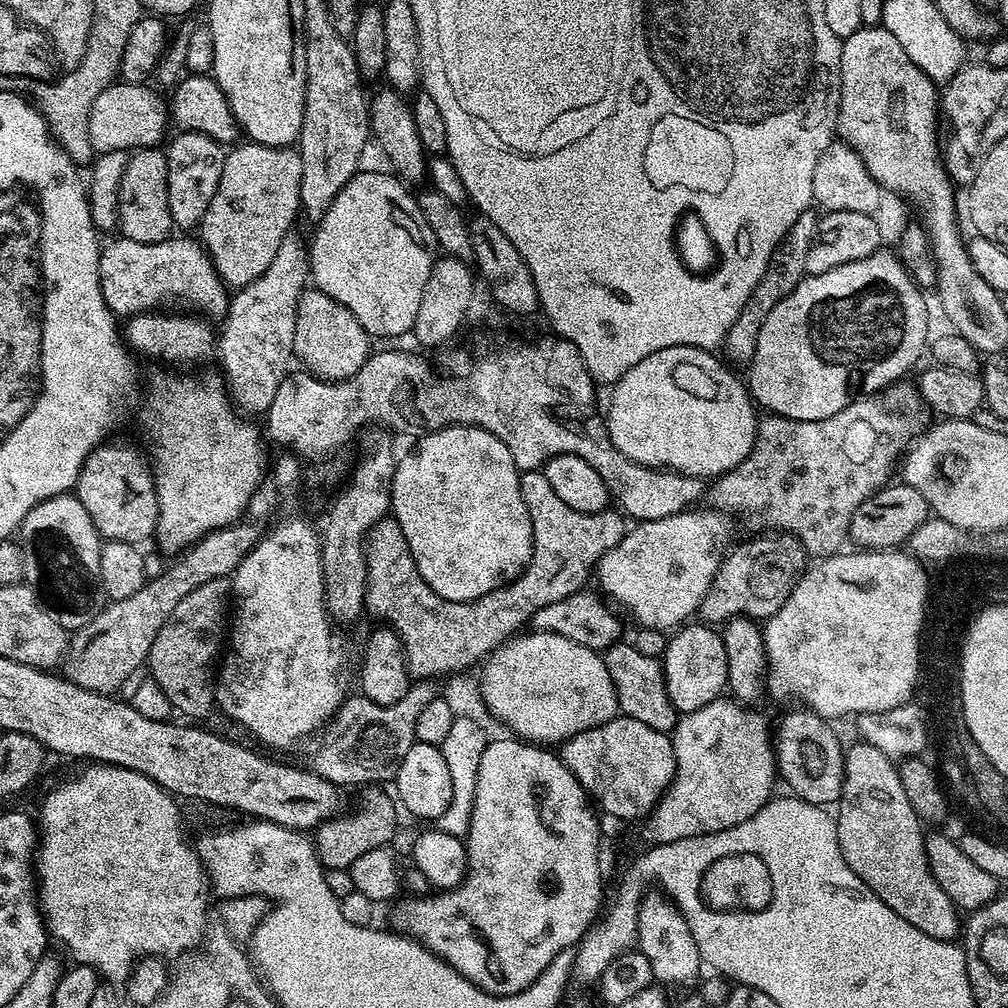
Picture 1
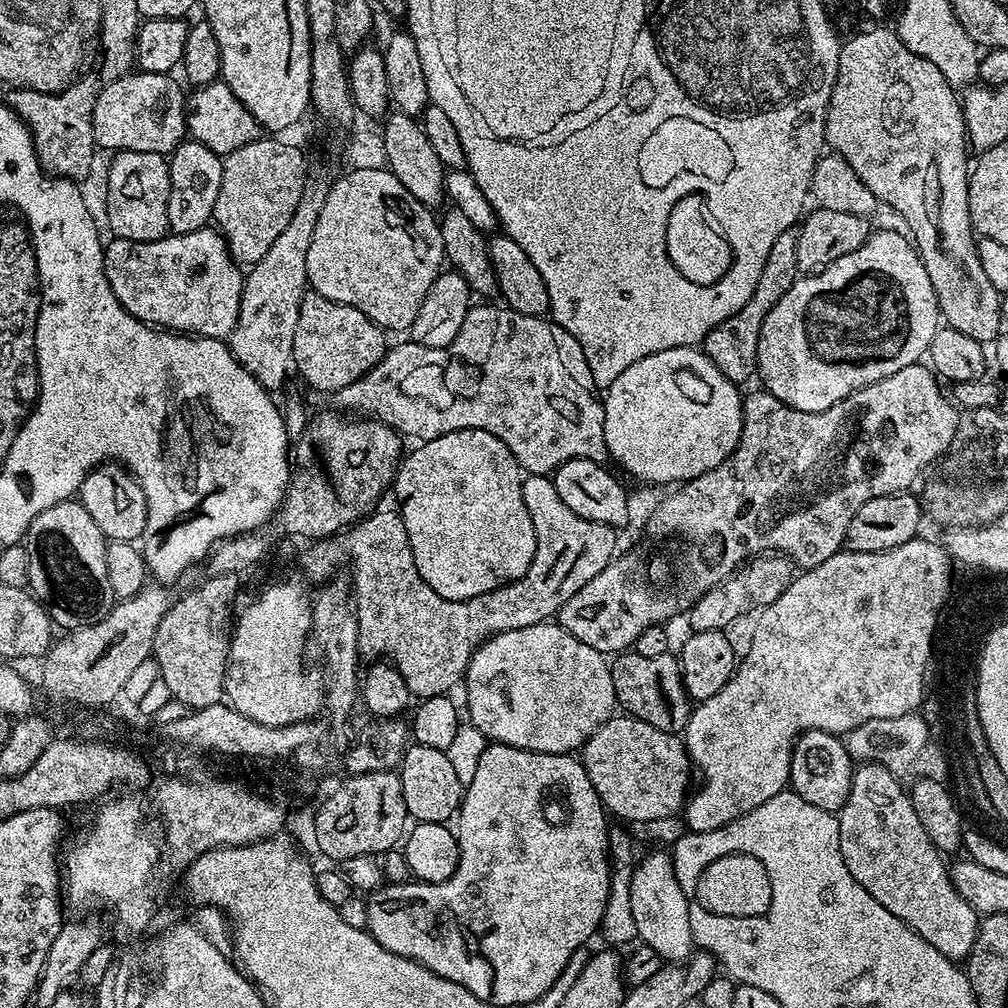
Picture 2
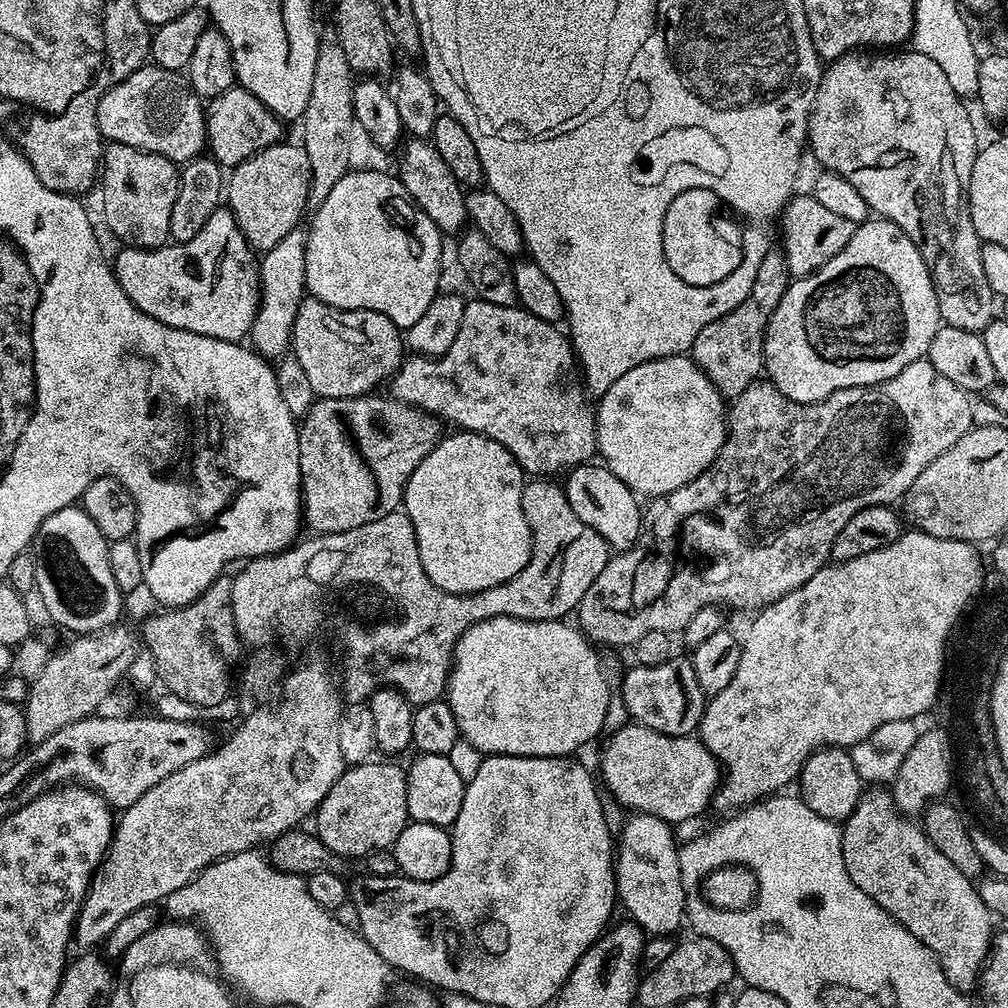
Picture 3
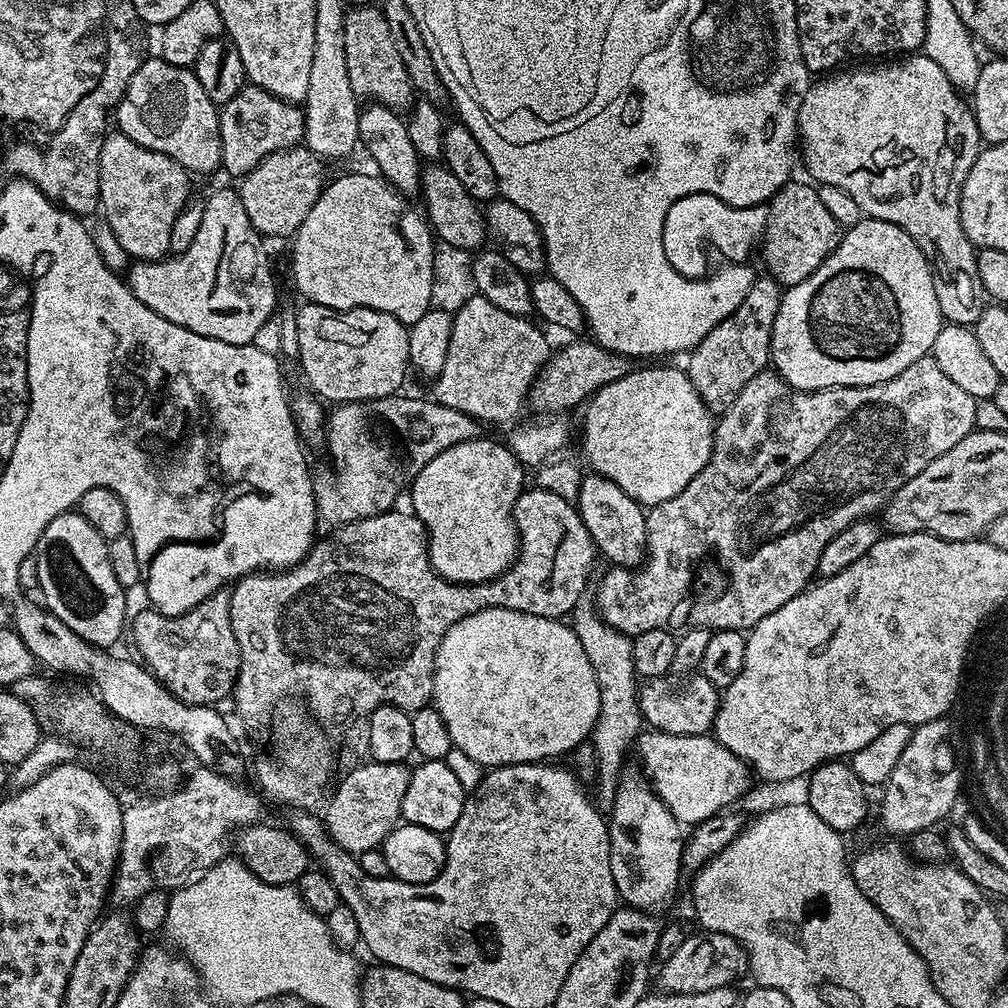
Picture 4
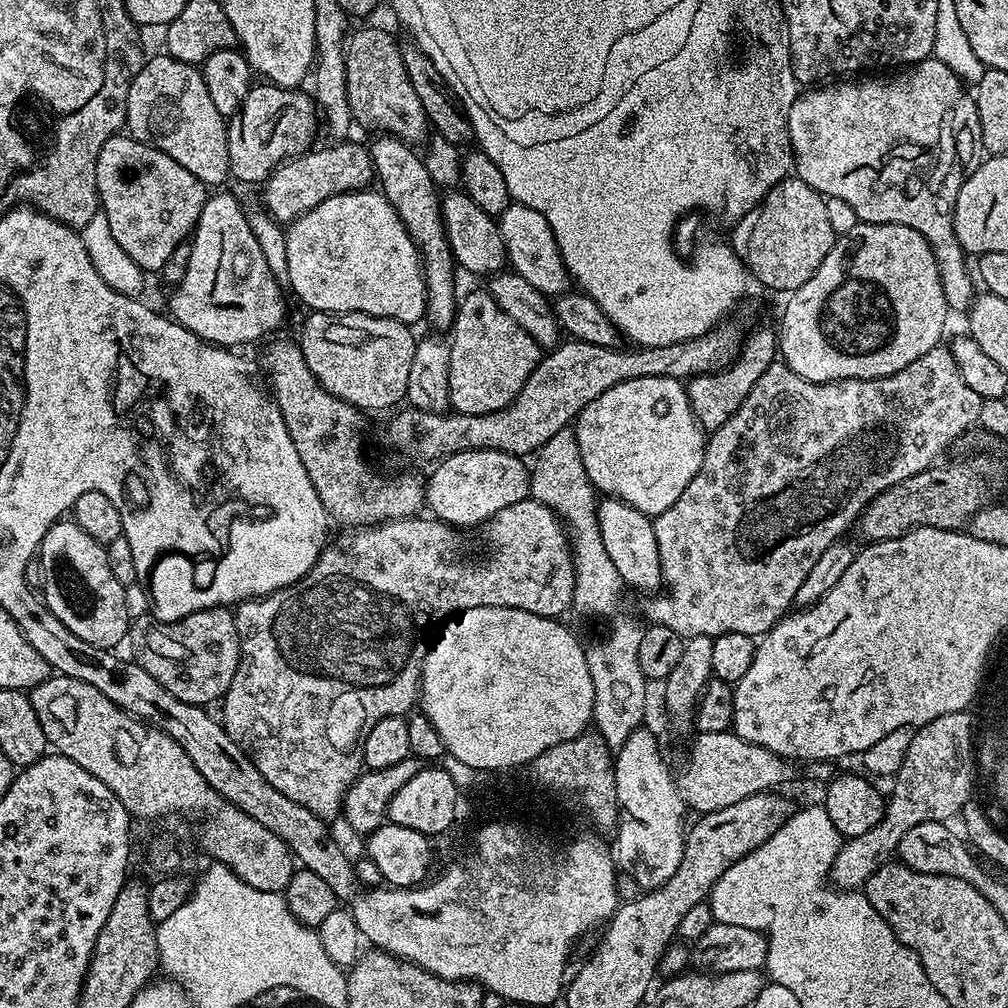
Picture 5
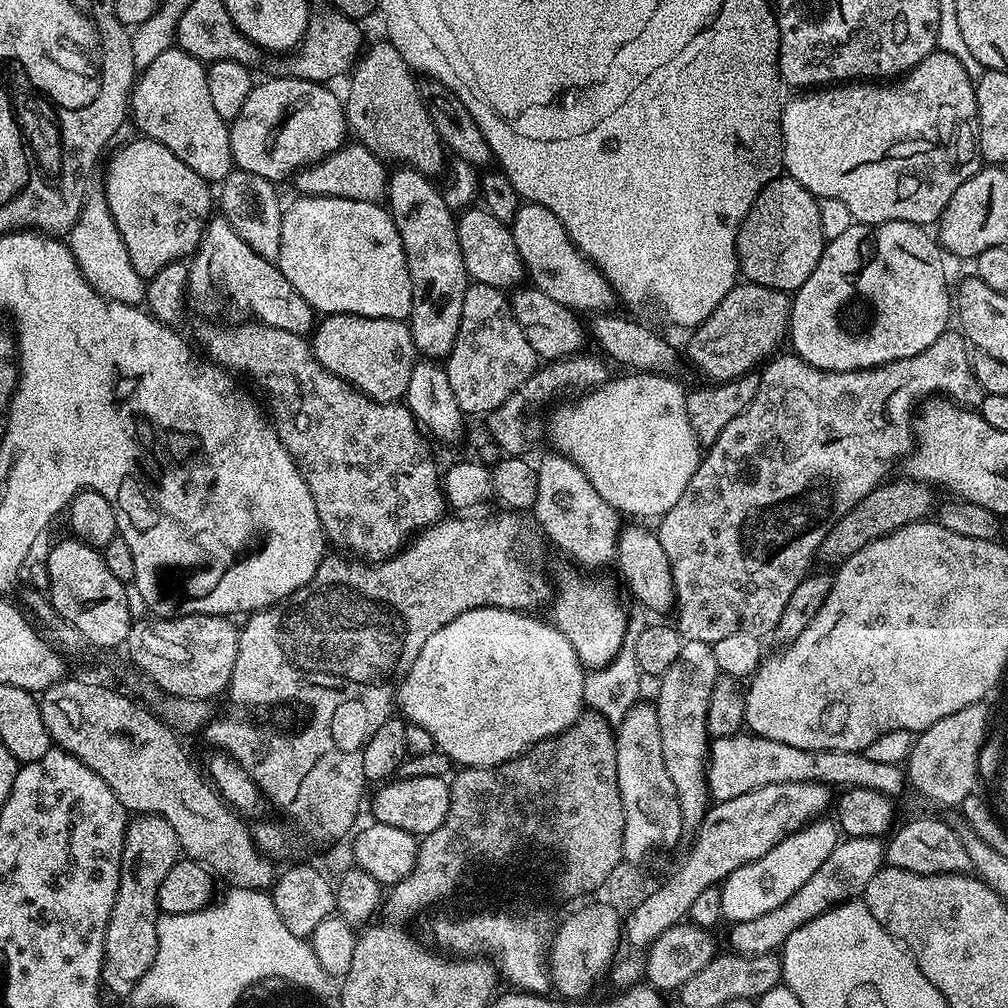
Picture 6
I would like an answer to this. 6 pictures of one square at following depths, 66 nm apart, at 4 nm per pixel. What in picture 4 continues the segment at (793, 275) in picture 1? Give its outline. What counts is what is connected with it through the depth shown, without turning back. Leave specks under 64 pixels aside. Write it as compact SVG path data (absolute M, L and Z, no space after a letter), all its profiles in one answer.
M757 275L750 286L750 294L742 298L742 306L730 314L730 318L722 318L698 346L687 353L686 371L694 390L702 398L702 402L713 414L723 414L725 410L742 394L746 382L759 372L769 367L772 359L772 327L774 318L780 313L780 297L782 286L773 276Z

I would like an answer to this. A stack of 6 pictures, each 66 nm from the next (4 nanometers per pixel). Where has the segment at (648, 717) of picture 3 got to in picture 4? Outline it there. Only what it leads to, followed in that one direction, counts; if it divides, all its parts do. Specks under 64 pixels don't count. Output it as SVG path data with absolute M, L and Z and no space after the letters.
M688 674L685 680L670 679L672 678L648 678L639 685L640 713L643 719L658 732L679 736L711 733L718 714L721 689L715 688L703 674Z

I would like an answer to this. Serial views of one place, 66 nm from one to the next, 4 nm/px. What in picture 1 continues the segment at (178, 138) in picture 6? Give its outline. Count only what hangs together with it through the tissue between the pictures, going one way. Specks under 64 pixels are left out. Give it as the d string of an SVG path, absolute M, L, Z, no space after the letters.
M113 82L103 88L94 98L94 104L90 108L89 134L90 146L93 153L102 152L128 152L137 148L154 148L161 142L164 131L170 128L170 108L160 96L155 96L144 84L130 84L127 82Z

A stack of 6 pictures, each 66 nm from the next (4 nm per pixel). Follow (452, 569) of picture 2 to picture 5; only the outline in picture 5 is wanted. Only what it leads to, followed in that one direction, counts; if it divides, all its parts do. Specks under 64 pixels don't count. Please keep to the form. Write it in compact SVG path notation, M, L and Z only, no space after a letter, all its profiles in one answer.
M471 448L445 456L426 480L426 508L445 524L480 524L492 519L498 510L519 500L529 499L529 465L518 456L493 448Z

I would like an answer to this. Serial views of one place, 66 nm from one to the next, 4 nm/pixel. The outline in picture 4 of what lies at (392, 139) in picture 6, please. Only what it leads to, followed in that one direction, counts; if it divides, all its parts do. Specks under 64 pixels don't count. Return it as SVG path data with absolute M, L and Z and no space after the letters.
M379 7L352 8L344 13L346 69L350 78L350 87L353 94L361 101L373 104L384 104L388 108L404 110L414 98L412 83L408 80L406 66L402 66L402 57L394 46L390 35L390 26L386 26L386 18L381 14Z

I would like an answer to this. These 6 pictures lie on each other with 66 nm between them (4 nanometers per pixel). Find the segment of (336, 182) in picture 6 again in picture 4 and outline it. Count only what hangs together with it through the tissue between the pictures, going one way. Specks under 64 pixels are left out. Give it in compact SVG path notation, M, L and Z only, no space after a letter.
M297 146L281 152L271 152L254 170L242 177L238 184L240 201L246 208L246 218L259 232L261 237L288 236L291 237L302 226L304 216L310 214L314 202L318 202L320 193L326 187L324 180L325 165L319 156L308 147Z

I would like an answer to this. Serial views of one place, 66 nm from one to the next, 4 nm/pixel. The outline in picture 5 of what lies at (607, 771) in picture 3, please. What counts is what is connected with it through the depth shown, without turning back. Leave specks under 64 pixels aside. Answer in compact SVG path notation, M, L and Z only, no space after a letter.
M701 732L695 733L692 745L688 748L688 757L680 764L680 769L675 769L674 781L676 790L685 805L692 808L696 814L722 810L726 806L734 806L734 802L742 802L742 798L750 798L759 792L779 789L779 784L784 784L792 776L793 765L784 757L766 750L762 746L754 746L746 742L735 732Z

